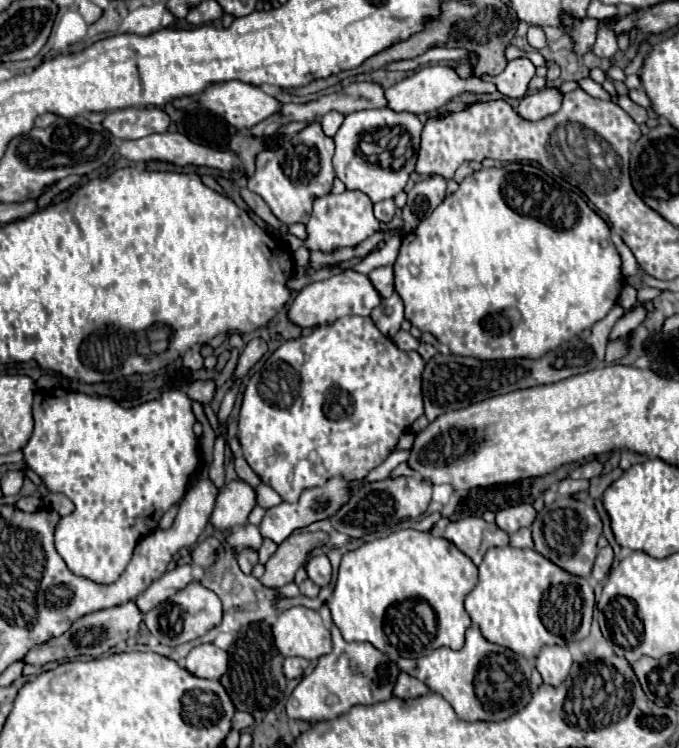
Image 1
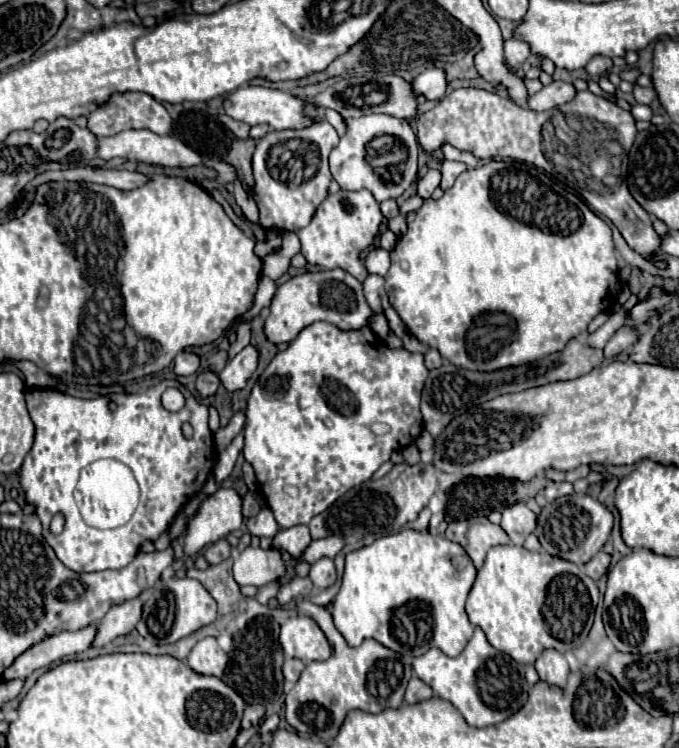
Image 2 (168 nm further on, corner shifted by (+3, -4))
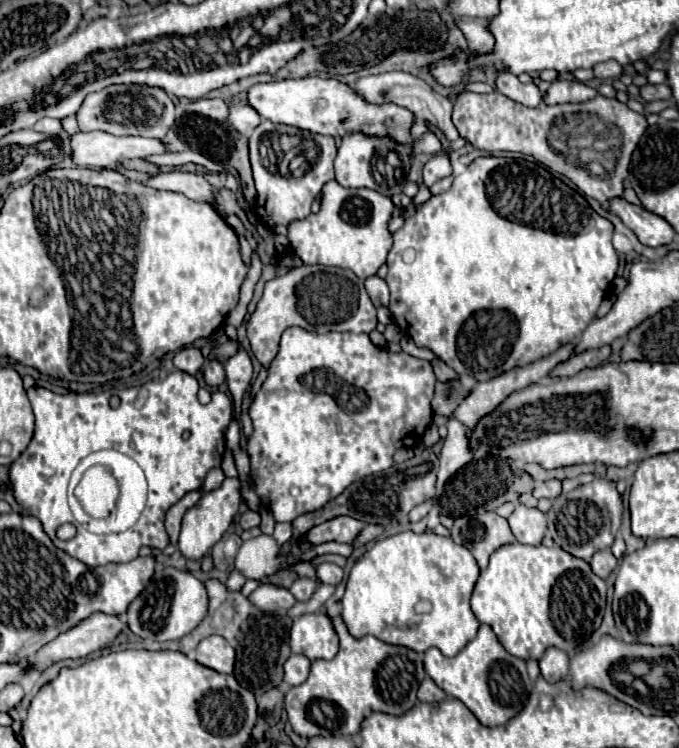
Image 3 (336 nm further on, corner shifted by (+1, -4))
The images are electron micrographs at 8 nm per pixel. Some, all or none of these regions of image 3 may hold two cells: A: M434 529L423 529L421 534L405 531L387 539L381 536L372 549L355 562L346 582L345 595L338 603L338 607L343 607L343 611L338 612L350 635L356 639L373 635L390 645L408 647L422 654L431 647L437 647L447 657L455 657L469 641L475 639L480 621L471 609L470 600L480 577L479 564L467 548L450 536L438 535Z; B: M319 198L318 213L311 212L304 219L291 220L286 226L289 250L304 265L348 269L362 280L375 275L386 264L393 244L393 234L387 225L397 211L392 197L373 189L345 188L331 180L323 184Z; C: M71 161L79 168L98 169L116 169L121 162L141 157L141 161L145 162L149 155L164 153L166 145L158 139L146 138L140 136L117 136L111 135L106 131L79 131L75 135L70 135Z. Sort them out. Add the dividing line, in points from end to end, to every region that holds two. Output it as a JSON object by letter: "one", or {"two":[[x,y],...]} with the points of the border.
{"A":"one","B":"one","C":"one"}

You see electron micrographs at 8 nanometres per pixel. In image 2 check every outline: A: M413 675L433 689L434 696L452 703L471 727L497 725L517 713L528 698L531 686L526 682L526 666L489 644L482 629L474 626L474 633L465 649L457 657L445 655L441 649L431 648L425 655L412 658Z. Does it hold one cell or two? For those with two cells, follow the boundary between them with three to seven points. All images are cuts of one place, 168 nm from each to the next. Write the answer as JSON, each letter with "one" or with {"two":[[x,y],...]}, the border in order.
{"A":"one"}

